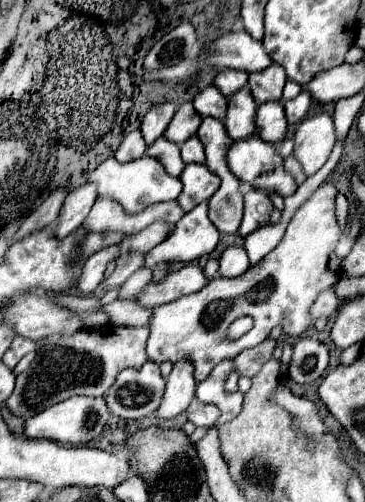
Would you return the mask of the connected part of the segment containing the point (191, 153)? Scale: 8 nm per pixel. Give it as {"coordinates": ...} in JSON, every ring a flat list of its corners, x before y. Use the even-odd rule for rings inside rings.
{"coordinates":[[191,137,187,141,183,141,179,145,181,149,181,157,185,163,203,163,205,161,205,151,203,151,203,145,199,141,199,137]]}

